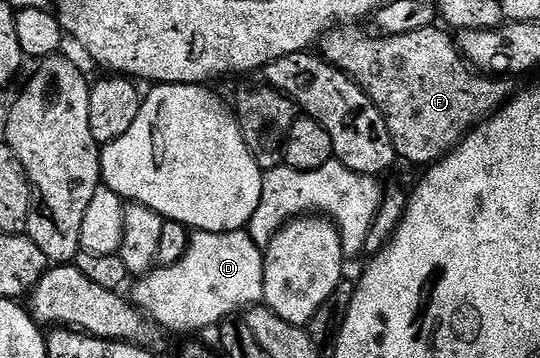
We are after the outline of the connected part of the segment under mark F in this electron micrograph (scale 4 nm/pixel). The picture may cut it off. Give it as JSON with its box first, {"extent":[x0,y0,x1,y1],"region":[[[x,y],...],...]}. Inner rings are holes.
{"extent":[321,25,513,165],"region":[[[359,25],[332,27],[321,40],[322,58],[343,71],[377,105],[385,117],[389,137],[393,137],[395,154],[407,163],[430,165],[444,159],[457,144],[467,136],[468,131],[479,126],[488,115],[495,114],[504,103],[512,98],[513,90],[506,78],[495,78],[474,70],[458,49],[456,40],[438,31],[432,25],[417,29],[413,33],[400,35],[370,35]]]}

